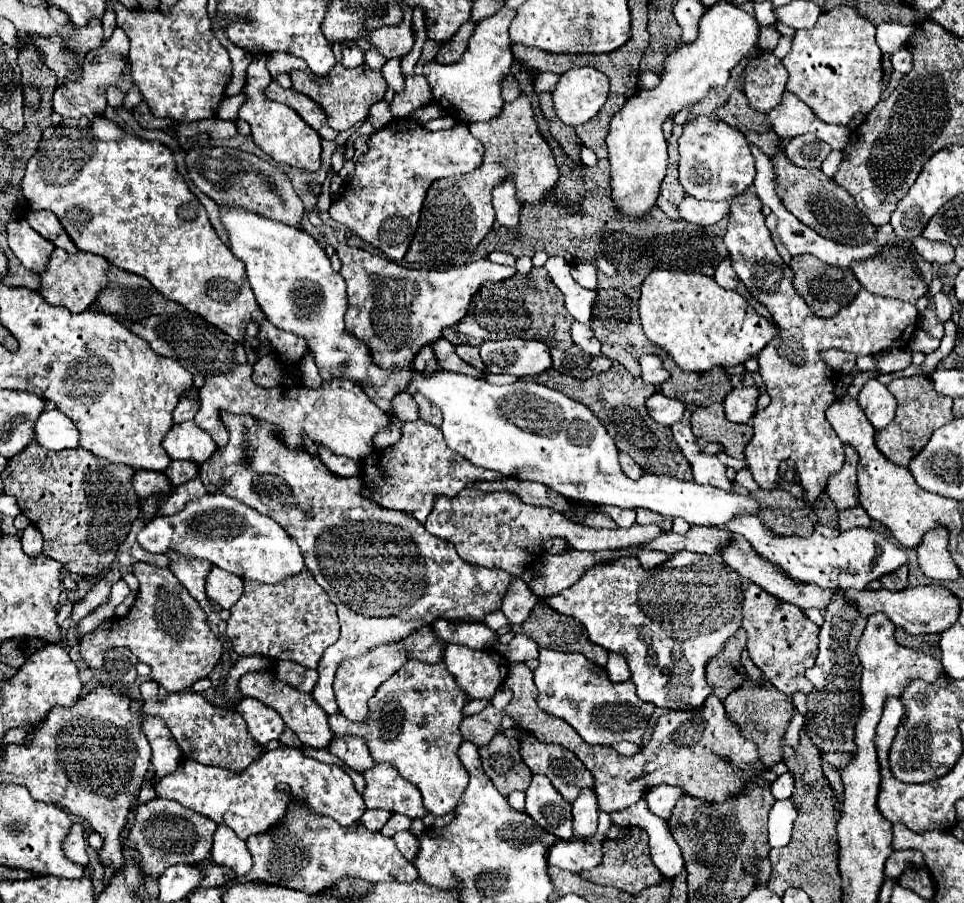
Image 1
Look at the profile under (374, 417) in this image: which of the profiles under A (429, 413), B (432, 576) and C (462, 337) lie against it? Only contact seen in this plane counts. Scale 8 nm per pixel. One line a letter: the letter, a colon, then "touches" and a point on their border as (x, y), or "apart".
A: apart
B: touches (229, 434)
C: apart

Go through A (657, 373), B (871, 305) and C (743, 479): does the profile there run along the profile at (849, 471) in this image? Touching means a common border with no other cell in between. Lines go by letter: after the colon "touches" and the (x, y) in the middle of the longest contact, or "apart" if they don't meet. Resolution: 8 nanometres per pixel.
A: apart
B: touches (837, 470)
C: apart

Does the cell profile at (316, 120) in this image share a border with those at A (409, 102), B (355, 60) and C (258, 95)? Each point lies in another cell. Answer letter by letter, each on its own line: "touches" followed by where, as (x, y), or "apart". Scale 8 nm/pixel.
A: apart
B: apart
C: touches (293, 109)

